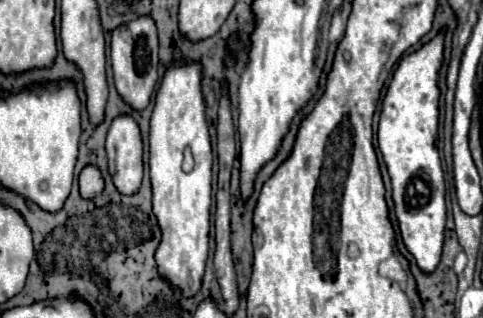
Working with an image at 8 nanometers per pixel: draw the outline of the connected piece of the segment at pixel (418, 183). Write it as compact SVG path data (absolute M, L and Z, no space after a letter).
M436 35L418 51L406 55L388 85L378 121L378 147L392 181L392 201L406 249L414 255L420 271L436 271L446 229L446 185L436 147L438 135L438 69L442 65L444 37Z

